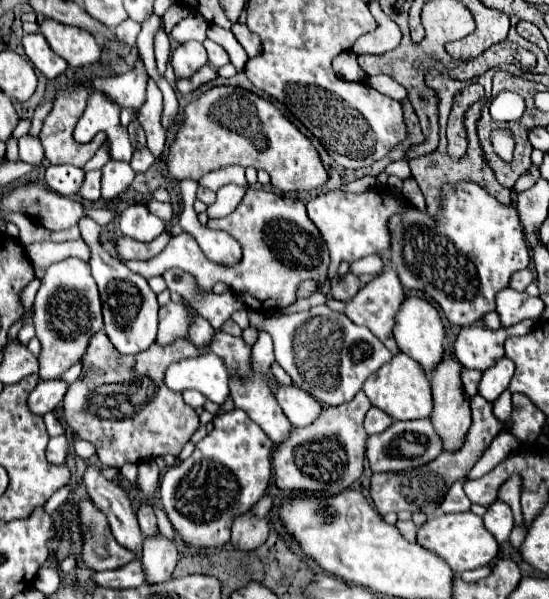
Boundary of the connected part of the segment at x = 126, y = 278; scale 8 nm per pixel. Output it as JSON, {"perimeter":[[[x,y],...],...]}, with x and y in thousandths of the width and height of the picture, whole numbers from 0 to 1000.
{"perimeter":[[[149,364],[146,374],[146,394],[164,414],[164,444],[168,461],[182,484],[186,501],[186,528],[189,528],[189,554],[197,558],[200,571],[219,591],[248,591],[266,584],[281,568],[288,554],[288,501],[284,491],[273,484],[270,471],[240,454],[230,441],[204,431],[182,407],[186,377],[175,374],[168,364]]]}

